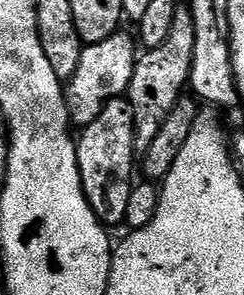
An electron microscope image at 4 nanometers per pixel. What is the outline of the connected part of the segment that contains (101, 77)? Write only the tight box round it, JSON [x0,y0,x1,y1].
[65,31,137,127]

